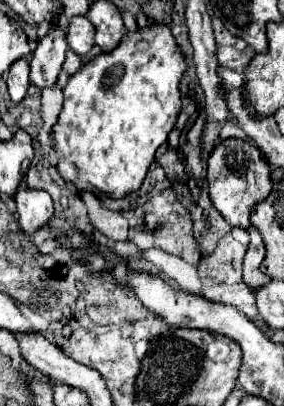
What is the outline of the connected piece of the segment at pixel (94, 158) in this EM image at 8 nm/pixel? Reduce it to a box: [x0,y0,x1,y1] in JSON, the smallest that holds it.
[53,22,187,198]

